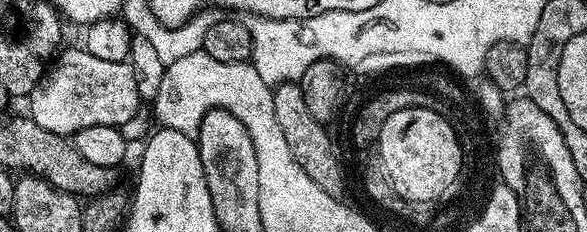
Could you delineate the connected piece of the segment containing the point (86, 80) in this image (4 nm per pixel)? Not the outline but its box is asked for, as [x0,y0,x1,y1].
[27,49,138,137]

